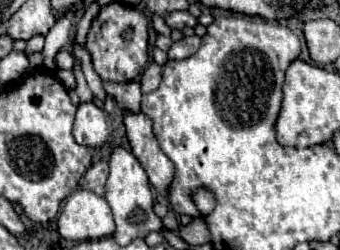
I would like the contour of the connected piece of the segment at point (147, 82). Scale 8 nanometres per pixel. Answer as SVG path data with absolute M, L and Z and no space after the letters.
M155 62L150 63L146 69L144 69L144 73L142 73L142 77L140 77L140 87L143 94L150 93L156 90L156 87L160 85L162 80L162 71L161 66L156 65Z

